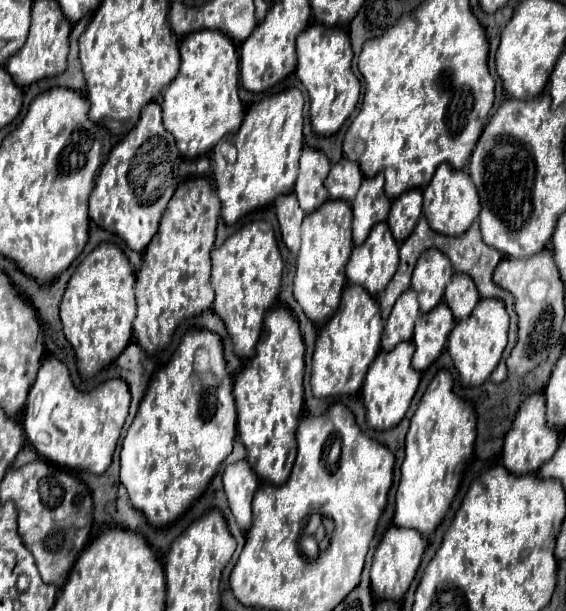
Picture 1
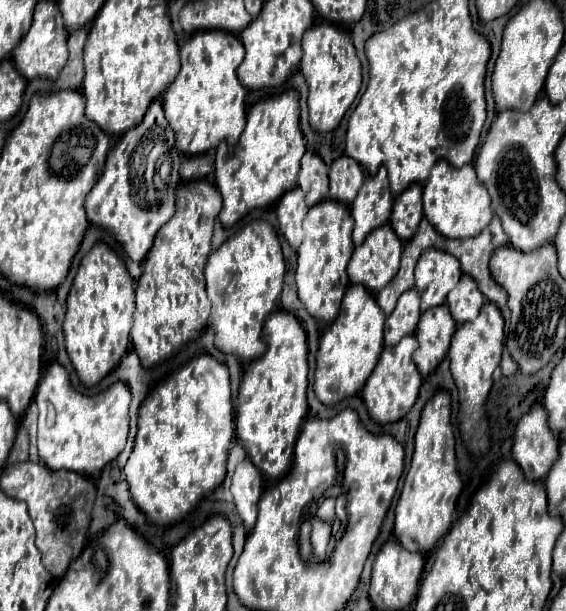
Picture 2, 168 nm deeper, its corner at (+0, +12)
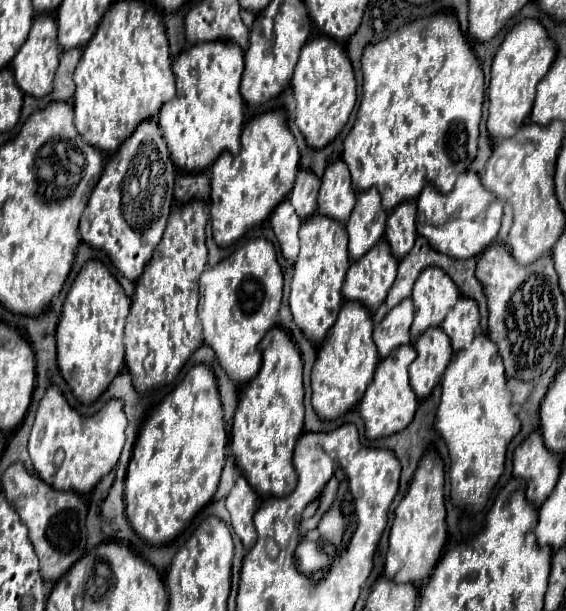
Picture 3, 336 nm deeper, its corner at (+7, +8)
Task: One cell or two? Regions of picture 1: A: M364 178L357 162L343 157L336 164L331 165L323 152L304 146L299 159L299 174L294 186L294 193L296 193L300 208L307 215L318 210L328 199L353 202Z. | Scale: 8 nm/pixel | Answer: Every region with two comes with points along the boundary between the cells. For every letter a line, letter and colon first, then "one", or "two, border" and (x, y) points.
A: two, border (332, 165), (324, 181), (329, 198)

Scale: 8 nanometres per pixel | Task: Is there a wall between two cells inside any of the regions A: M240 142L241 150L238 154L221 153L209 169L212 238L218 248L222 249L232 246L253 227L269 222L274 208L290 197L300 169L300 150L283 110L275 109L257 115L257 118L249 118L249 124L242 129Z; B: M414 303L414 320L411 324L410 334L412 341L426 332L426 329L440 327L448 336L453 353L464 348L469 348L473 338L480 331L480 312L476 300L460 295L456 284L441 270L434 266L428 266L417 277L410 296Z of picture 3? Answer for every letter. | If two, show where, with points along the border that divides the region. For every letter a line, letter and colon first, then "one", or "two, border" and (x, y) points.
A: one
B: two, border (460, 295), (448, 310), (440, 326)

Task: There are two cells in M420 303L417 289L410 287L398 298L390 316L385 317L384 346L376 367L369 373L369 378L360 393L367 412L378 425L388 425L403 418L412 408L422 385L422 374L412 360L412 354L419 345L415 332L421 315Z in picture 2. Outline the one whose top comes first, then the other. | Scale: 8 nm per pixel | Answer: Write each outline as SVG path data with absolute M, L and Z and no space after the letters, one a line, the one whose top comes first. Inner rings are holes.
M410 287L398 298L393 312L385 317L384 345L396 345L402 337L415 335L421 315L420 303L420 294L415 287Z
M410 334L402 337L392 346L383 346L376 367L369 373L360 397L370 417L379 425L388 425L403 418L412 408L422 385L423 377L412 360L412 354L418 348L418 340Z

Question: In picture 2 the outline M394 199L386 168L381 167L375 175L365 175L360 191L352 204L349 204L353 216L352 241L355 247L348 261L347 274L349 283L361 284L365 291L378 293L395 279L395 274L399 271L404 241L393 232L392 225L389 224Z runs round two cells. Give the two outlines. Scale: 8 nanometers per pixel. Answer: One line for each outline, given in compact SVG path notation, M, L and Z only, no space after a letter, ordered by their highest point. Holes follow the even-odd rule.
M385 167L377 170L375 175L365 175L360 191L349 204L353 216L354 245L362 244L372 230L389 222L394 199Z
M389 222L372 230L362 244L354 247L347 265L349 283L361 284L361 287L365 287L365 291L373 293L378 293L382 288L387 287L399 271L403 255L403 243L404 241L399 238L396 232L393 232Z

